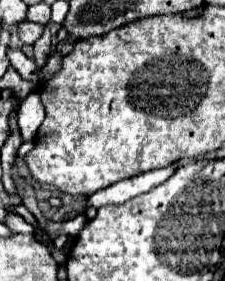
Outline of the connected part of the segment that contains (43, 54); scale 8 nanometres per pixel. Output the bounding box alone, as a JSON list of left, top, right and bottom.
[33,27,51,69]

